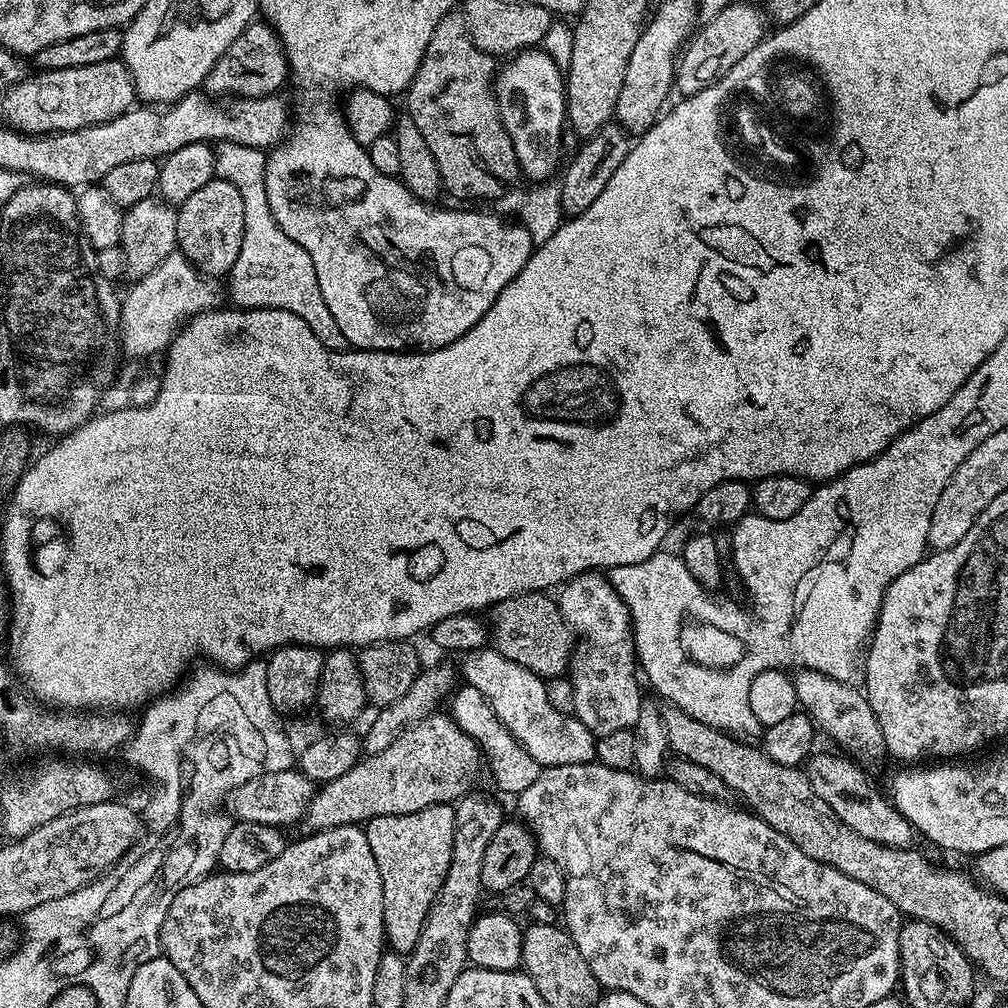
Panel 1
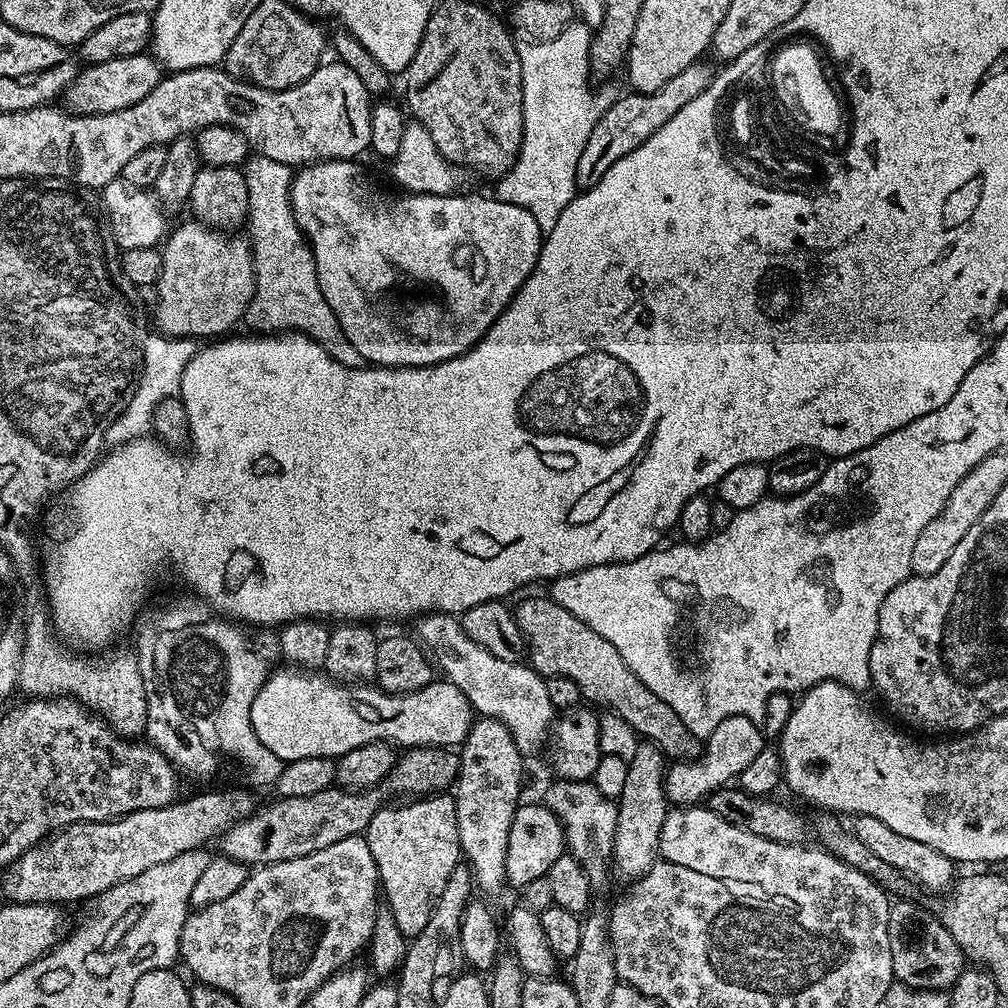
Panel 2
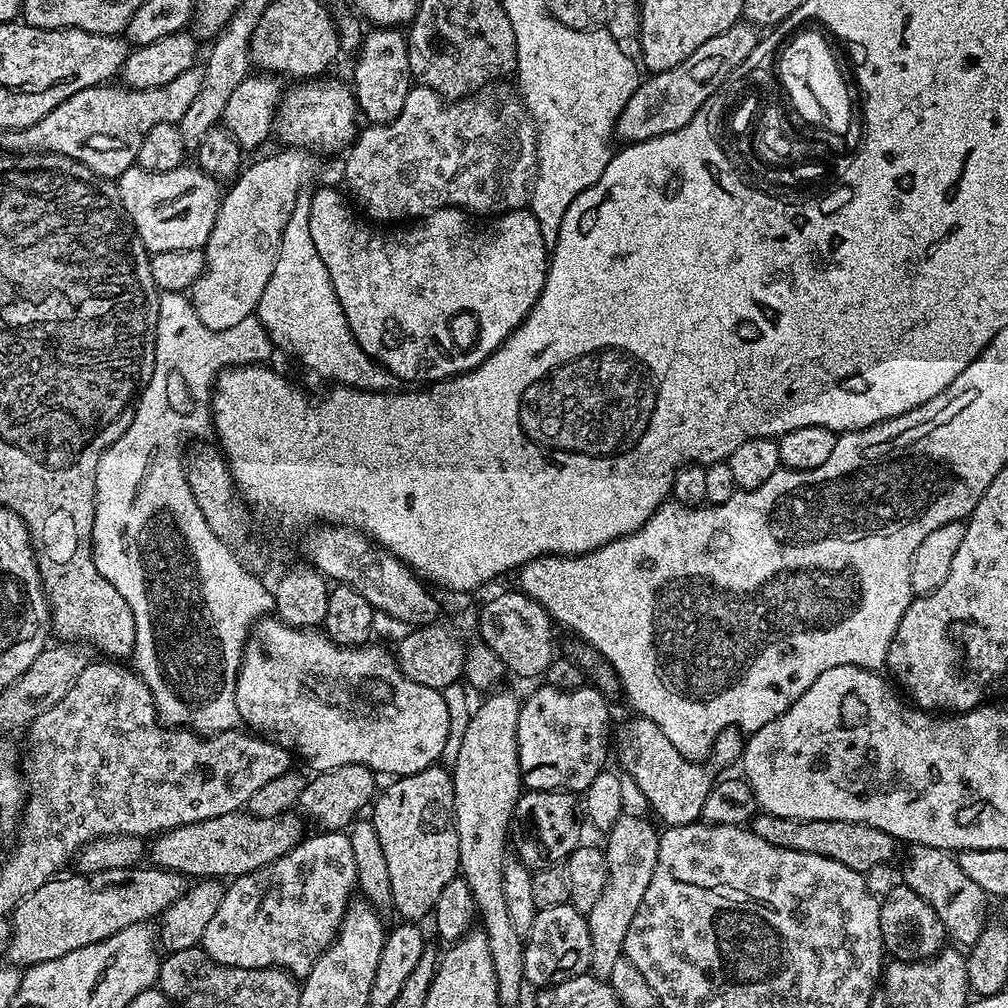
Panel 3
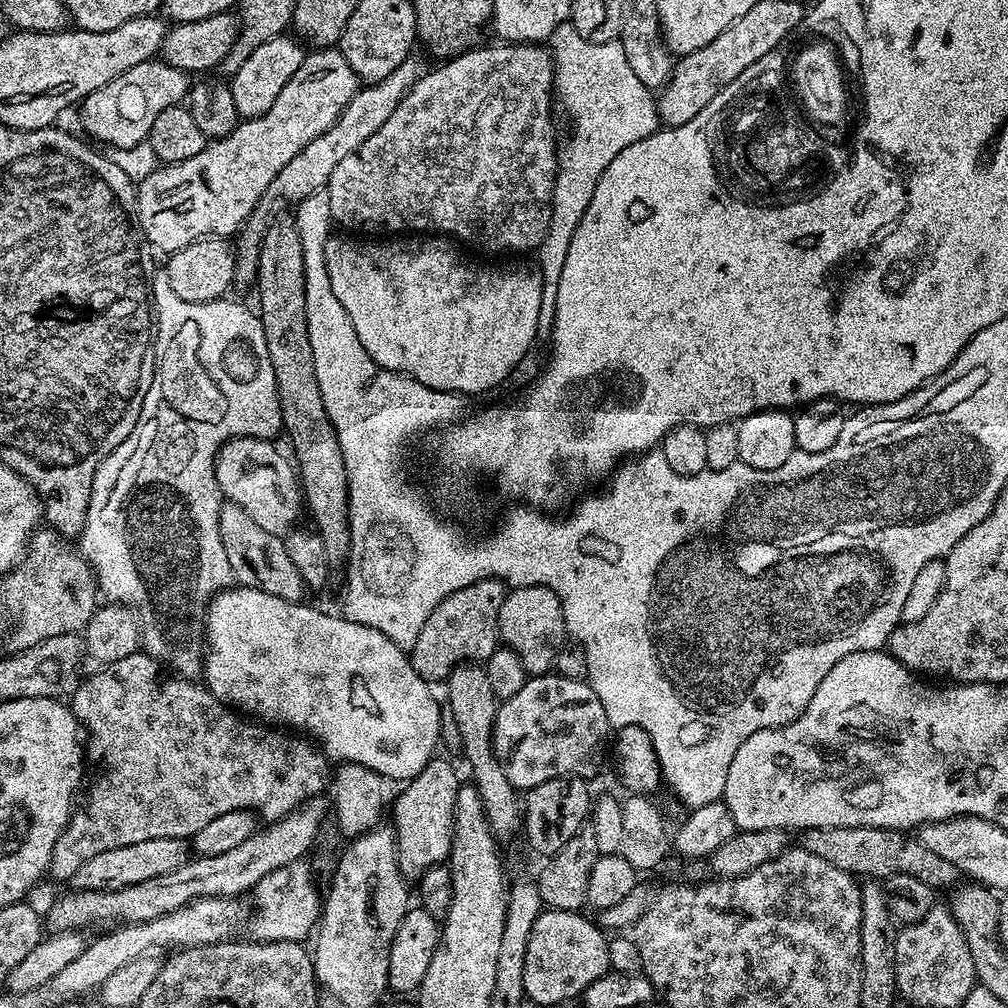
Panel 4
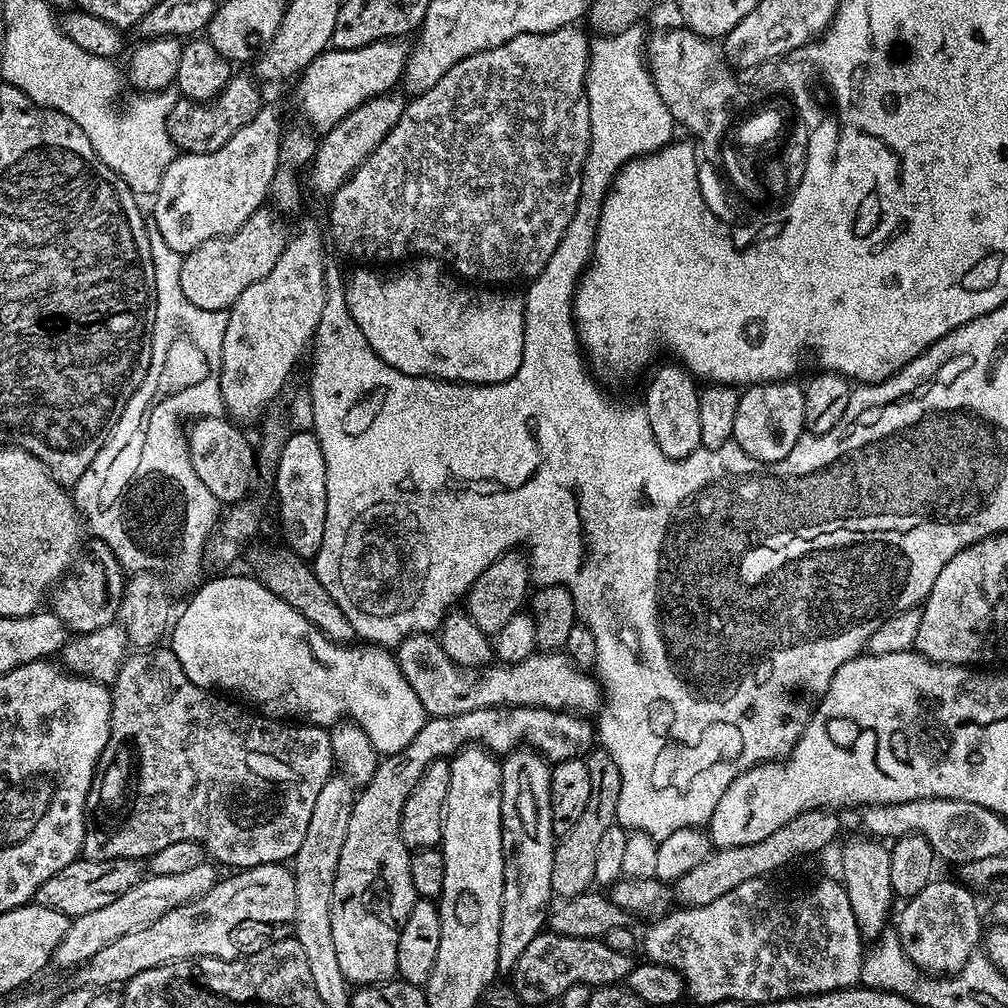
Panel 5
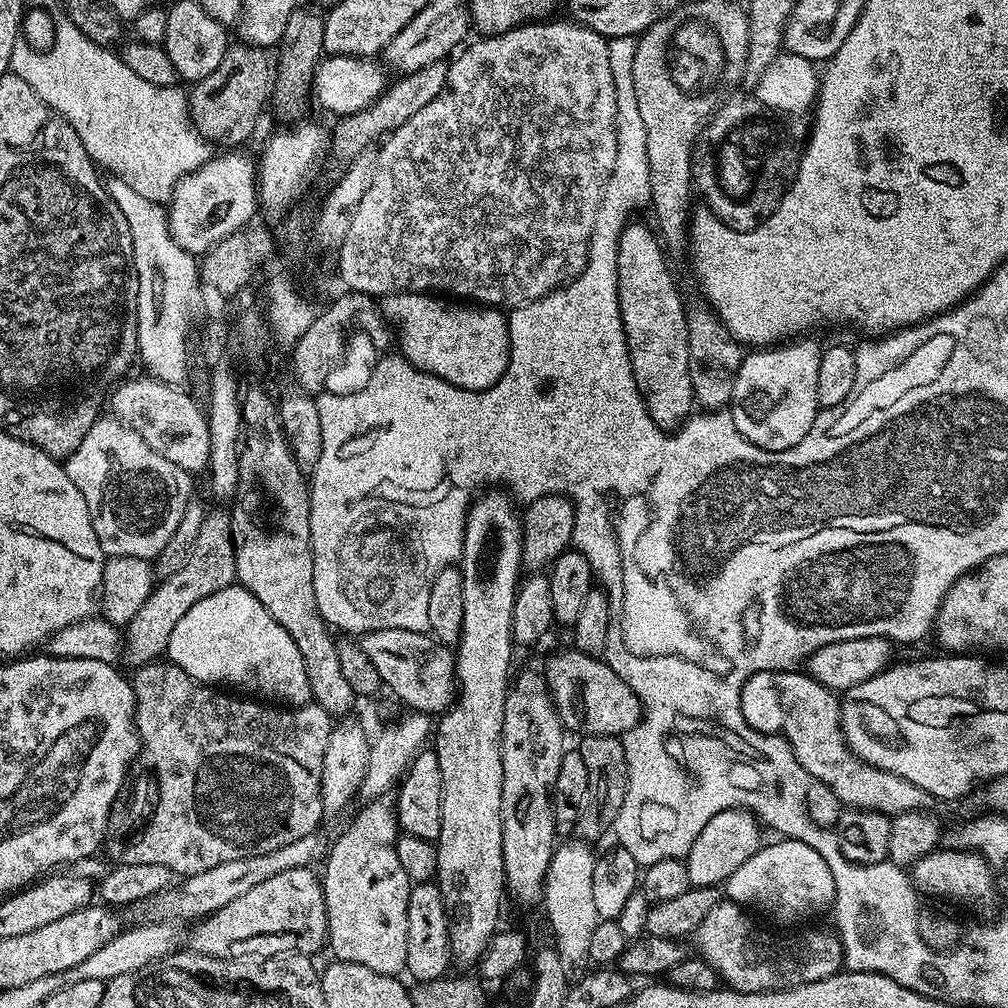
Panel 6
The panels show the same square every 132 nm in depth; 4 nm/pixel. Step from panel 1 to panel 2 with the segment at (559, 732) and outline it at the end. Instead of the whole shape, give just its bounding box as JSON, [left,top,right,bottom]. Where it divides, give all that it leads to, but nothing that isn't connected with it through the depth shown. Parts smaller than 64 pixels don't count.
[415,612,554,754]

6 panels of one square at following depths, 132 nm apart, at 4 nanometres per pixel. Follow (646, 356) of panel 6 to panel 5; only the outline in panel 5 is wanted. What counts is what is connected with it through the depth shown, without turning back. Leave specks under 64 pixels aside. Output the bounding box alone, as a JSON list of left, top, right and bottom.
[642,362,700,460]

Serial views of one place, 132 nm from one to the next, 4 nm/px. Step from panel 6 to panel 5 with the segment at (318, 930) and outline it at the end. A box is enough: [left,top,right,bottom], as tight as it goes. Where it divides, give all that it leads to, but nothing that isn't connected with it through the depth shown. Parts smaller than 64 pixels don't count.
[75,864,296,990]

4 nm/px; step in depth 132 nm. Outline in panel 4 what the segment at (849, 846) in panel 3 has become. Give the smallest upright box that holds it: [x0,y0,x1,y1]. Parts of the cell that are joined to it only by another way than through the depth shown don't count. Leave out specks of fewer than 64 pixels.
[798,826,962,890]

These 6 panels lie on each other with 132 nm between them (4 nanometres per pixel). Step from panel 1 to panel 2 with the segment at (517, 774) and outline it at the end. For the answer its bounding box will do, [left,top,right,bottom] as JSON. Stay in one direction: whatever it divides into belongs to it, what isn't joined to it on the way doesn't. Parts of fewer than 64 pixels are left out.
[250,670,474,760]

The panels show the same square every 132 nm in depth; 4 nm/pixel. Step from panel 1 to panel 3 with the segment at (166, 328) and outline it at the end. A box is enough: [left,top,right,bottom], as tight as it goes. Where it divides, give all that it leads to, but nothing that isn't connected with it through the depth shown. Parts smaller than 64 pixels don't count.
[190,147,316,331]

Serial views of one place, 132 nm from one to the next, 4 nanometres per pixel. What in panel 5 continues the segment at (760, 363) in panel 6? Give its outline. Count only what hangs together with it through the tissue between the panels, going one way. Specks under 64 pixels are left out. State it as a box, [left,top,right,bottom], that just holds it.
[732,382,806,462]

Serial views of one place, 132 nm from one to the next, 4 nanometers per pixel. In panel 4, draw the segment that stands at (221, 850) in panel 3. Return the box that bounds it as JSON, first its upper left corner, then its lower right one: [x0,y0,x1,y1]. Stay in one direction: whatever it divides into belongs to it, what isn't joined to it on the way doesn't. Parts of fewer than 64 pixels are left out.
[70,838,190,892]

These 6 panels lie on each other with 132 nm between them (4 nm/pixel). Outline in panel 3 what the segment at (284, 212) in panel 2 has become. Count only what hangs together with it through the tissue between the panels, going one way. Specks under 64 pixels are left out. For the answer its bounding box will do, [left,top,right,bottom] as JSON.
[254,190,394,392]

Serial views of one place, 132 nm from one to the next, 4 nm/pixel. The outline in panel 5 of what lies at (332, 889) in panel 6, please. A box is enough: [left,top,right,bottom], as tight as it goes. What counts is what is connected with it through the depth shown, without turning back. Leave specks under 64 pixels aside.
[330,708,594,985]

